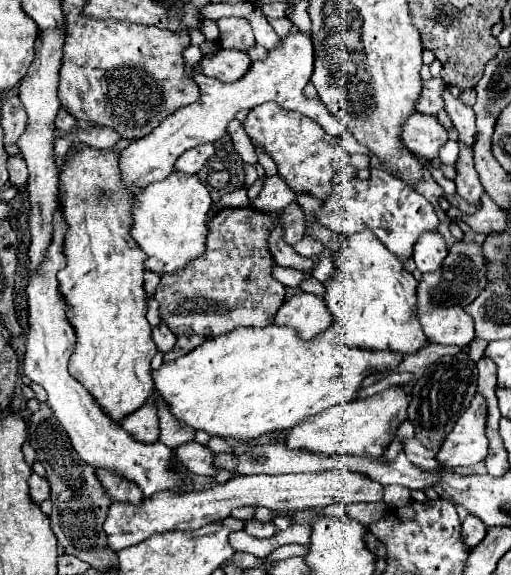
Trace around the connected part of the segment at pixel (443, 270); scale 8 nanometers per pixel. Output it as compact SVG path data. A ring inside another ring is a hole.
M454 241L448 247L448 255L440 269L432 273L424 273L418 281L416 293L416 313L422 325L428 343L440 345L458 345L466 347L474 339L474 323L470 315L464 311L464 305L472 303L482 287L488 285L488 259L482 247L474 241Z

